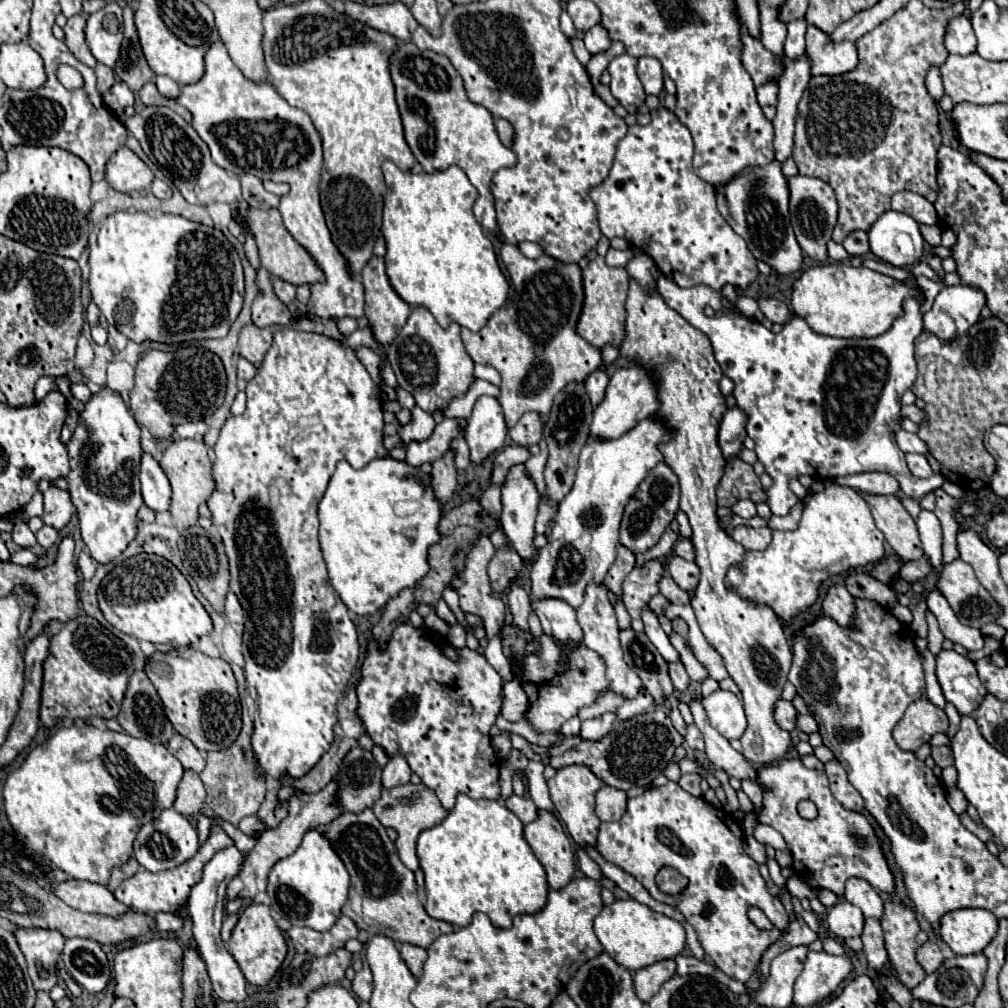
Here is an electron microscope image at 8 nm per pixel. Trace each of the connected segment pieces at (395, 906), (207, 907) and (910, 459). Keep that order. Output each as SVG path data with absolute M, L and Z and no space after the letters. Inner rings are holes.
M363 809L361 813L345 811L341 813L327 829L325 835L333 843L341 861L345 863L351 875L351 893L341 913L351 917L359 929L365 929L369 935L387 935L399 943L411 943L419 947L429 947L437 935L451 933L453 925L433 919L425 913L423 903L417 897L415 875L409 867L405 867L397 855L393 841L387 837L385 827L379 823L371 809ZM353 897L361 897L363 907L353 911Z
M233 845L227 849L221 849L213 855L213 859L203 867L203 875L201 879L193 885L191 895L189 895L189 913L191 913L191 921L193 921L193 937L197 941L197 947L201 951L201 957L207 963L207 971L213 983L213 991L223 999L223 1001L235 1001L241 1003L245 1001L249 995L245 991L245 977L237 965L237 961L233 959L233 955L225 949L223 941L221 941L221 919L225 915L225 889L229 885L229 881L237 875L237 871L243 865L243 853L239 853Z
M909 453L907 455L907 465L909 465L909 469L915 477L931 477L933 475L933 471L931 471L931 467L929 467L929 463L923 455L911 455Z

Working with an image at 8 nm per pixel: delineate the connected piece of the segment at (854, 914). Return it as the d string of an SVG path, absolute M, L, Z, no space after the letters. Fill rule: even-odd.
M839 901L837 905L833 905L827 915L829 931L841 941L849 937L859 937L863 931L863 923L865 919L863 919L861 909L847 901Z

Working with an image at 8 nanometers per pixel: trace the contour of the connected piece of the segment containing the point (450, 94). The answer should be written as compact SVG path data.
M397 43L389 57L389 73L395 85L395 99L399 105L405 139L411 147L415 159L427 173L435 173L457 165L465 171L469 181L479 191L479 199L473 205L477 221L497 233L497 217L493 207L493 195L489 191L491 177L501 167L511 167L515 155L505 147L493 127L493 115L485 107L475 105L467 99L461 77L449 59L435 51L421 51L415 43Z

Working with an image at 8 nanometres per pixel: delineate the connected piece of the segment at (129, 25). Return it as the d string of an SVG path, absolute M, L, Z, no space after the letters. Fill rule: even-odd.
M125 7L123 9L123 17L125 17L125 39L121 45L121 57L115 63L115 73L121 81L127 83L127 87L137 93L145 83L153 81L153 71L147 65L143 53L141 53L141 45L137 39L137 31L133 27L133 9Z

